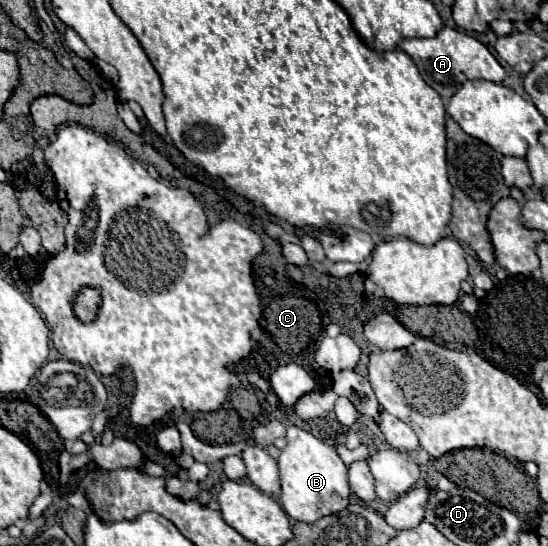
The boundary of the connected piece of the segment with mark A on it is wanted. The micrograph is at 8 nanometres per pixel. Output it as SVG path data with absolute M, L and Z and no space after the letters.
M443 27L433 39L403 39L399 49L413 59L423 81L443 99L451 99L461 89L463 81L469 79L487 79L493 83L501 83L505 79L505 69L481 41L451 27Z

